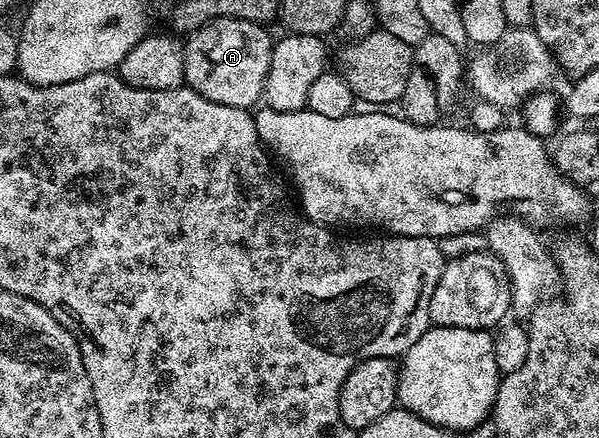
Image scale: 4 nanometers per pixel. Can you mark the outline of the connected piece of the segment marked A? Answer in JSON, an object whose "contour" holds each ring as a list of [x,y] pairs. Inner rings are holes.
{"contour":[[[233,16],[208,20],[189,33],[183,43],[185,85],[218,105],[249,109],[252,104],[258,104],[263,95],[274,43],[268,30],[253,20]]]}

